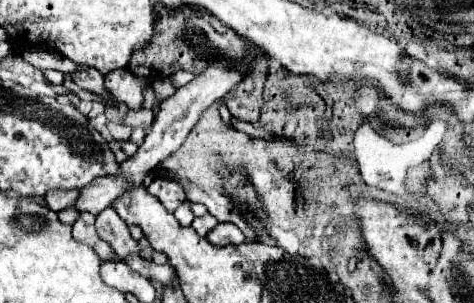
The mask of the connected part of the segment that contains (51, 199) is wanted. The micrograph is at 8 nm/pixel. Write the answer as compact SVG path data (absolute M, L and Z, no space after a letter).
M78 189L73 190L53 190L45 194L45 201L49 208L55 212L72 207L79 196Z

